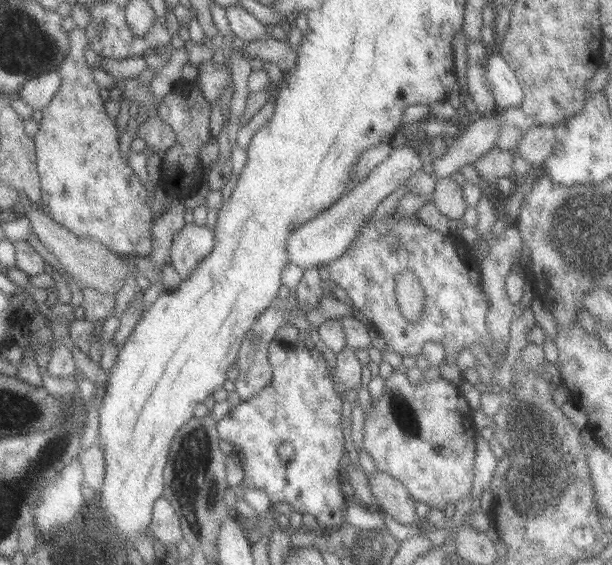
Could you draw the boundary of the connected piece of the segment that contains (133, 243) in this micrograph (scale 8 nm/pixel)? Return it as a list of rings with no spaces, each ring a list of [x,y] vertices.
[[[74,27],[67,32],[67,38],[69,43],[68,51],[62,60],[62,63],[57,67],[59,73],[60,83],[58,89],[54,92],[52,99],[47,102],[46,107],[41,109],[42,118],[37,123],[37,131],[32,135],[33,144],[35,145],[35,168],[39,177],[40,186],[40,204],[42,204],[42,210],[48,215],[48,218],[54,224],[66,228],[66,232],[74,234],[76,238],[88,238],[100,243],[100,246],[104,246],[108,252],[116,254],[118,256],[148,256],[151,252],[151,236],[150,227],[154,223],[154,218],[150,213],[150,205],[153,197],[148,197],[148,193],[144,186],[140,185],[139,179],[133,174],[130,166],[127,164],[127,160],[124,160],[119,154],[116,126],[114,118],[111,118],[106,114],[105,107],[102,106],[102,99],[98,94],[99,87],[93,82],[91,76],[91,68],[86,64],[86,60],[83,56],[84,46],[87,44],[85,30],[82,28]]]

